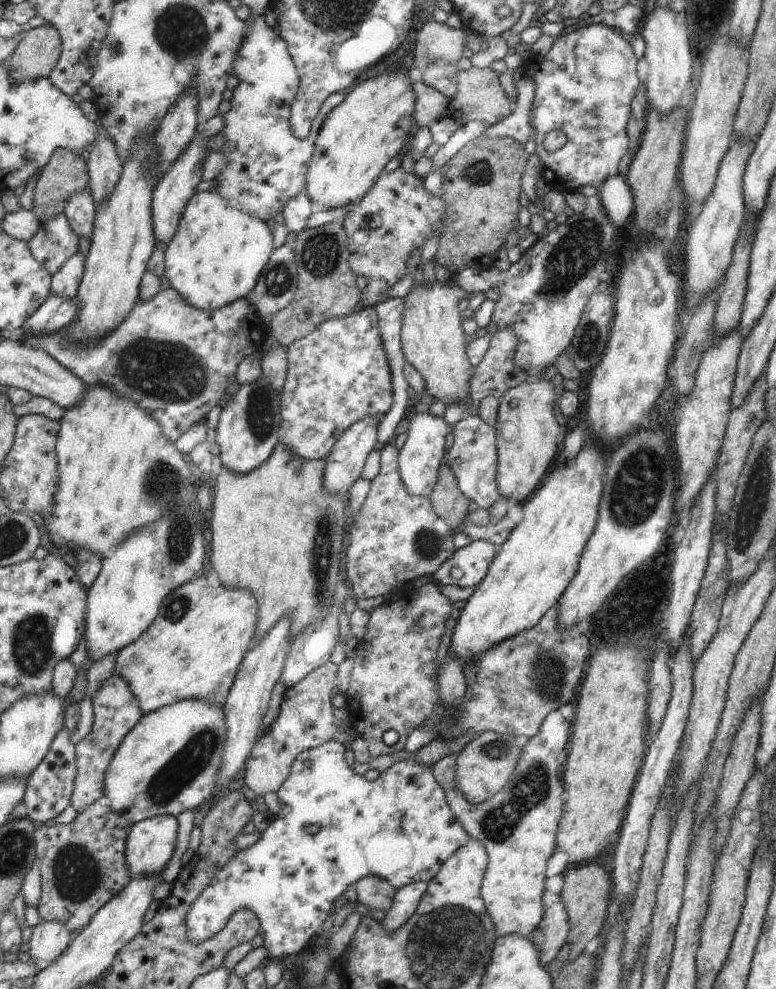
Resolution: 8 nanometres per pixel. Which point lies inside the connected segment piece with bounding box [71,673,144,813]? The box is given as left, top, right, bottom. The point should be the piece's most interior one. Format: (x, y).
(116, 711)

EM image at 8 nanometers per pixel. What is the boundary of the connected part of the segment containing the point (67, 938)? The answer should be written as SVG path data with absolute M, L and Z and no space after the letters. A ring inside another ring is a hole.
M41 920L40 924L32 929L28 952L31 958L47 965L68 948L73 936L62 923Z

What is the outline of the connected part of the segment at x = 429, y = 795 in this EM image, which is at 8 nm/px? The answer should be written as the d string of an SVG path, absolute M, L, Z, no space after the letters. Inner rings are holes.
M326 741L319 747L301 752L294 759L290 767L289 775L284 780L283 785L275 792L280 805L280 810L270 816L272 822L263 831L259 831L261 836L257 842L245 849L238 849L234 857L231 858L227 865L224 865L210 882L205 886L205 889L200 893L200 896L192 903L192 906L186 913L187 939L194 944L200 944L205 940L211 939L215 934L222 933L225 930L230 917L234 916L239 910L252 910L258 917L260 926L259 933L264 938L264 950L266 950L267 962L275 961L287 964L295 958L296 954L306 946L306 943L312 936L318 935L322 930L322 924L326 920L328 913L333 910L332 902L337 898L343 898L352 886L361 878L367 876L377 876L378 878L387 880L395 889L409 885L415 882L428 882L438 874L442 868L443 862L452 856L461 846L464 846L471 836L464 830L460 821L455 817L452 809L447 803L442 787L436 782L432 767L427 764L418 762L416 759L408 759L400 761L392 765L384 772L380 773L374 781L368 781L364 775L356 775L351 769L351 766L344 759L345 748L340 741ZM308 826L318 826L316 834L308 832Z

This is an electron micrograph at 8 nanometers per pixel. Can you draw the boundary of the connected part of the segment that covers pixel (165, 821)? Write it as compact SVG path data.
M158 815L132 825L125 844L125 861L130 880L165 872L176 848L178 829L178 819L172 815Z

